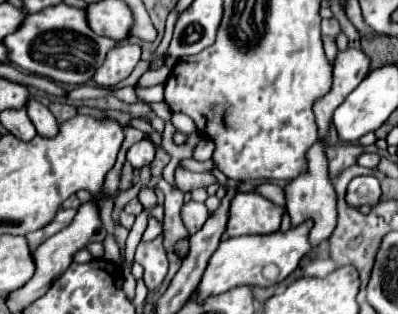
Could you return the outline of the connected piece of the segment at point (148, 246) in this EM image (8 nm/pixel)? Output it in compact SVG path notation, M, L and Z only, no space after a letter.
M159 234L151 242L139 242L137 252L135 252L135 262L139 262L145 270L143 280L145 280L147 288L149 290L159 288L169 270L167 252L163 248L163 234Z

